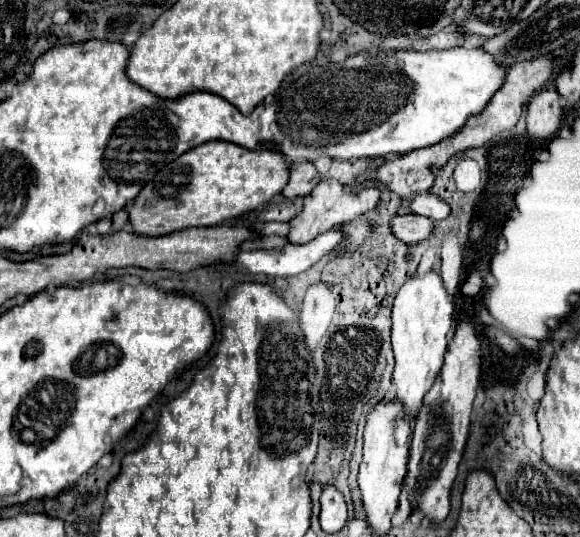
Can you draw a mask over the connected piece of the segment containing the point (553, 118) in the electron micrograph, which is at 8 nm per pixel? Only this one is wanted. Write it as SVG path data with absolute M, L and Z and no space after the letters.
M548 86L536 92L528 102L528 134L536 140L550 140L560 128L562 96L556 86Z

